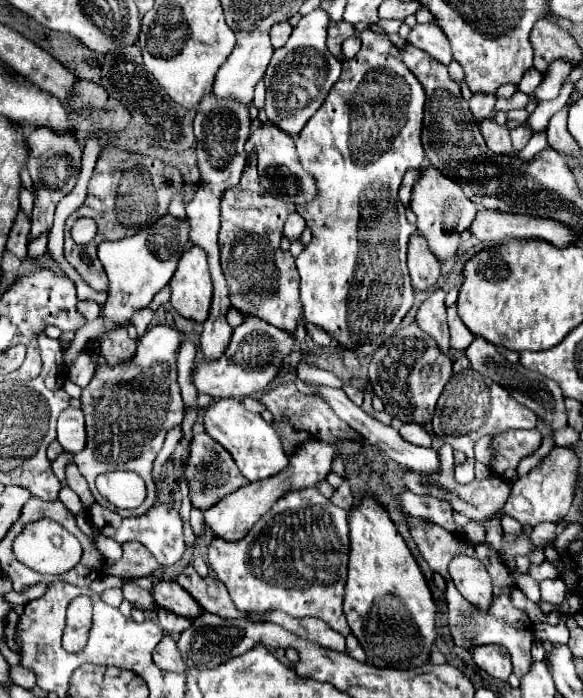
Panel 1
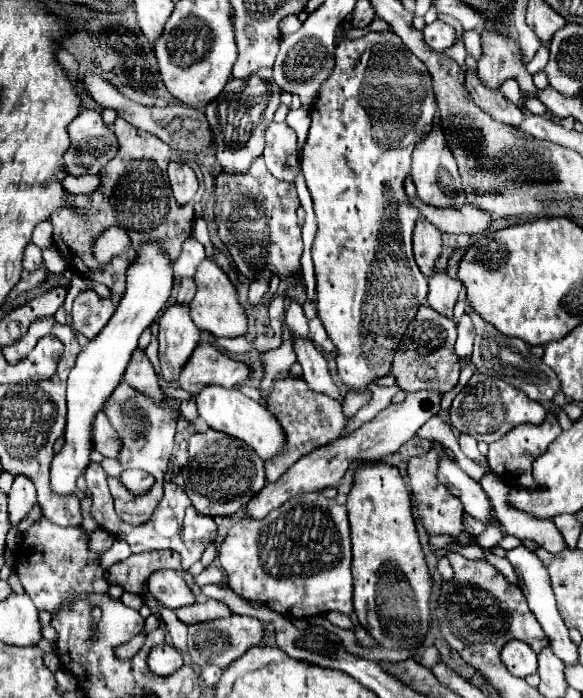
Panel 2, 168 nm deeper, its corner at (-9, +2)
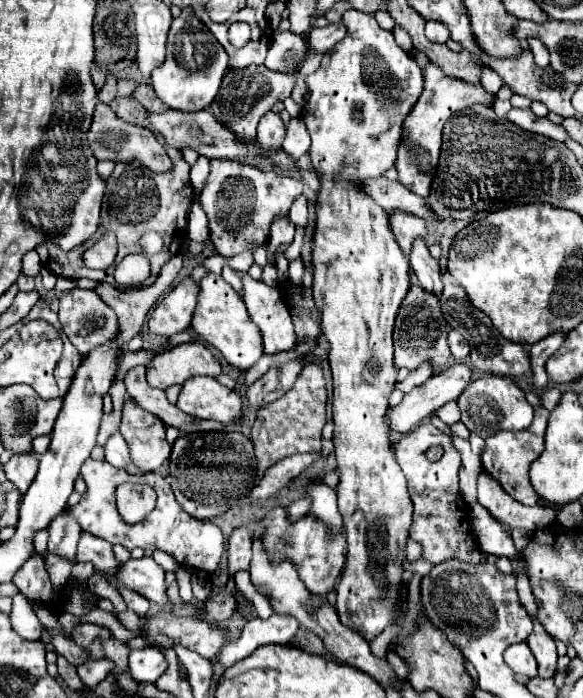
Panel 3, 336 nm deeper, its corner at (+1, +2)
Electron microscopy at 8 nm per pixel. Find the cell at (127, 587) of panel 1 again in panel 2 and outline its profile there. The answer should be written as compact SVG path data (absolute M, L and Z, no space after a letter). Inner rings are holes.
M158 608L162 620L164 620L164 628L170 632L170 640L172 640L172 646L180 652L187 651L187 634L188 626L184 622L178 620L178 616L174 614L174 610L168 610L168 608Z

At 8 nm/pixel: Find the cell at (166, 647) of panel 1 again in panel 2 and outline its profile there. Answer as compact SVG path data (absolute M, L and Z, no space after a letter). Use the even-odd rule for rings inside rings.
M160 644L154 646L148 654L148 668L152 670L152 674L160 674L160 676L168 676L176 670L180 670L180 666L184 664L182 654L170 646L170 644Z

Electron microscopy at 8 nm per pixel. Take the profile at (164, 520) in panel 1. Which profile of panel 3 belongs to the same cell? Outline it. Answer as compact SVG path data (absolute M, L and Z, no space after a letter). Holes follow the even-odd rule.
M88 458L80 468L80 476L84 478L88 488L86 488L82 500L74 508L70 508L70 514L80 522L84 532L90 532L106 542L120 544L126 550L142 548L148 554L152 554L154 550L164 550L170 556L174 556L174 560L180 566L198 568L208 574L212 574L216 570L220 556L224 552L224 536L222 536L220 528L210 520L196 520L190 514L186 514L178 506L178 502L170 490L170 484L164 480L164 476L160 476L156 472L148 472L150 482L146 482L146 484L150 484L158 494L156 508L150 512L150 516L146 516L142 522L138 522L134 526L128 526L122 522L122 518L116 512L116 502L114 502L116 484L126 480L124 470L114 468L108 462L96 462L96 460Z

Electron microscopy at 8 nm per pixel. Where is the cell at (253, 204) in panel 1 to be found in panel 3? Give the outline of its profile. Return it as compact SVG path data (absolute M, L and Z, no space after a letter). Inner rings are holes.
M210 160L210 176L200 194L200 204L208 216L210 238L216 252L232 258L240 252L254 252L268 244L270 226L276 218L288 216L292 202L302 194L302 182L274 172L262 172L248 164Z

